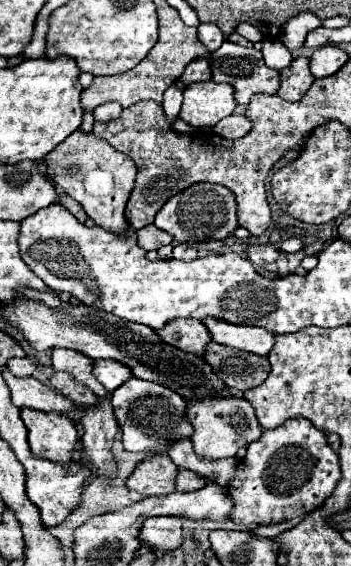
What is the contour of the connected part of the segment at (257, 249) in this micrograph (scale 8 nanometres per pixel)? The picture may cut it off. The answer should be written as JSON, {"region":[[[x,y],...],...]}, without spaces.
{"region":[[[251,245],[247,251],[247,257],[253,265],[265,265],[265,263],[277,261],[279,251],[273,245]]]}

